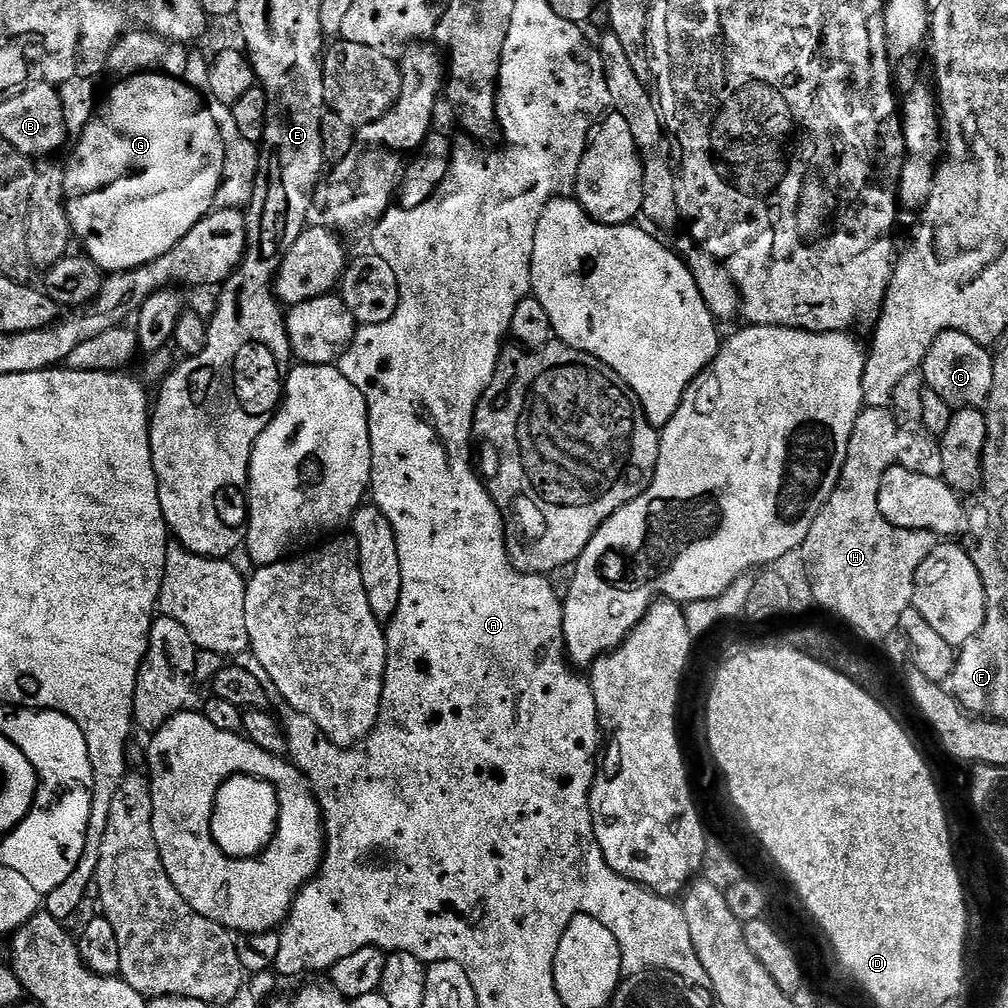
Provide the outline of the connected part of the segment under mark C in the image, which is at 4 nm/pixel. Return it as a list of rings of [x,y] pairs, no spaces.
[[[943,332],[930,346],[922,365],[927,391],[938,394],[953,410],[983,409],[993,381],[993,359],[993,353],[985,345],[974,342],[974,338],[966,338],[961,332]]]

